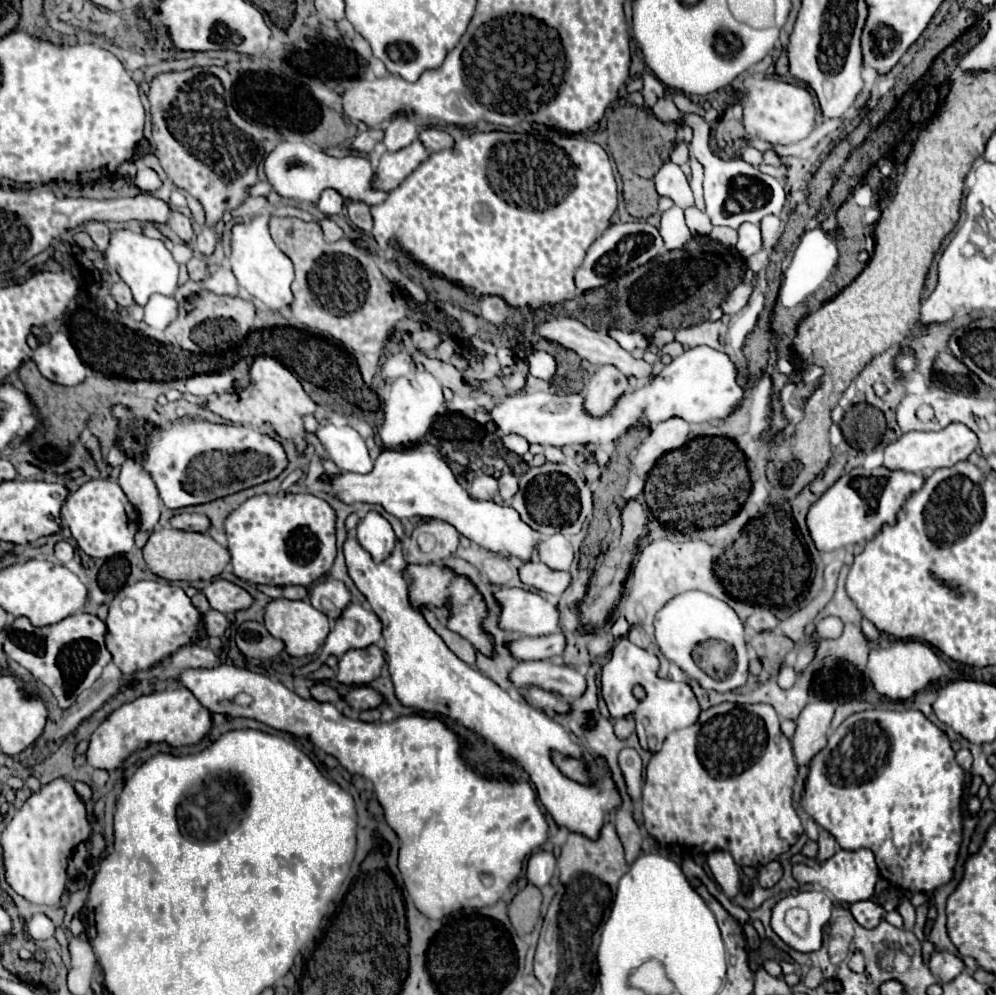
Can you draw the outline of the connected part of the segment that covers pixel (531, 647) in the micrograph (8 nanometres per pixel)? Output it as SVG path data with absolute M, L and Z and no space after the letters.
M562 632L540 638L518 638L510 644L512 654L522 660L550 660L554 656L562 656L564 648L566 636Z

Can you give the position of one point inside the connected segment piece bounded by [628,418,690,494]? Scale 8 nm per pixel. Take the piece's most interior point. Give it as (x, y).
(670, 434)

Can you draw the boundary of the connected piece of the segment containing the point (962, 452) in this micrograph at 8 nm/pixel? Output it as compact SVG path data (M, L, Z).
M950 424L940 432L908 432L896 442L884 448L884 468L904 472L934 472L938 468L950 468L960 460L966 460L978 446L978 438L964 424Z

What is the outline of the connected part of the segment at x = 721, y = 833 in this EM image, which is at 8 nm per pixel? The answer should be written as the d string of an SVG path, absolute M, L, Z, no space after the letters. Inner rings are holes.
M732 702L712 706L702 710L696 724L670 732L662 750L650 758L642 790L644 828L672 854L686 856L694 852L708 854L714 850L726 850L738 866L760 868L788 852L804 832L800 816L792 804L796 772L798 764L794 760L792 744L782 734L778 714L772 706Z

